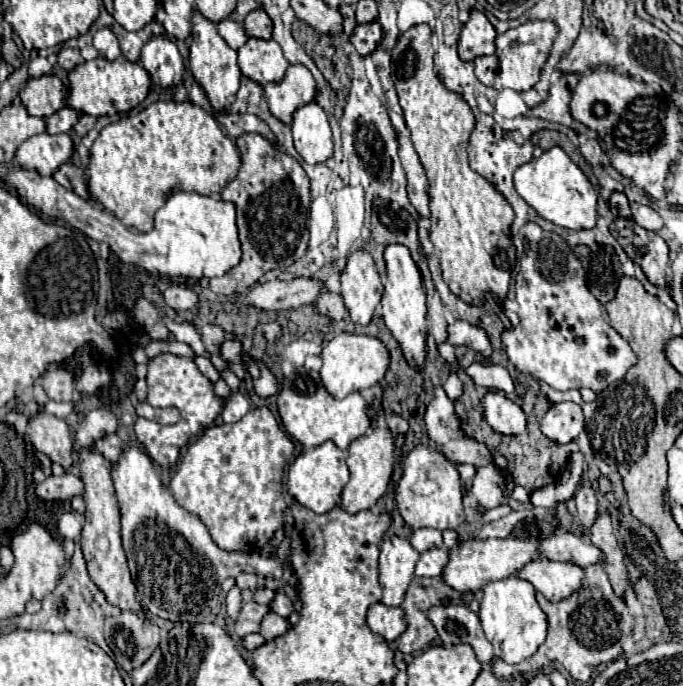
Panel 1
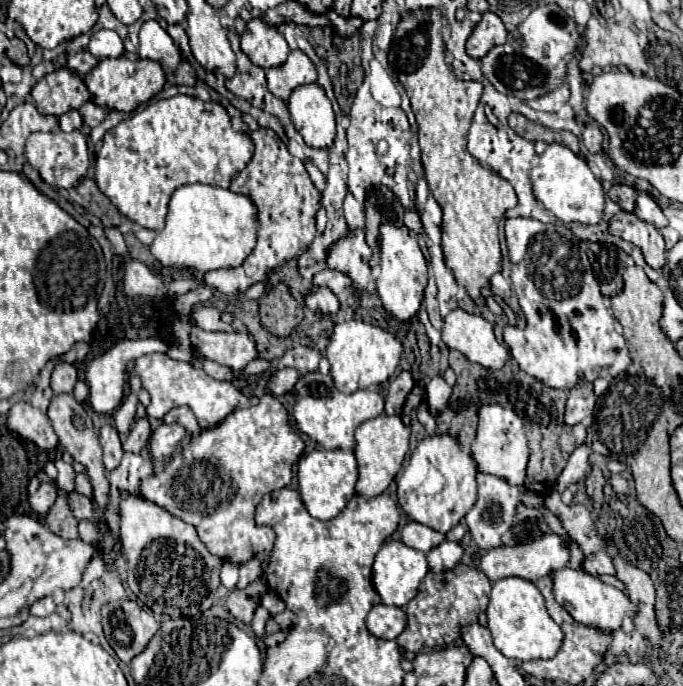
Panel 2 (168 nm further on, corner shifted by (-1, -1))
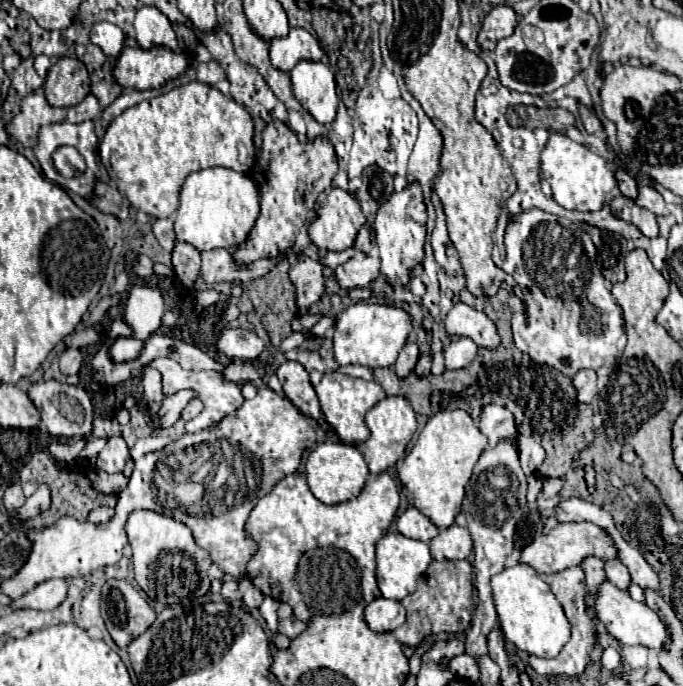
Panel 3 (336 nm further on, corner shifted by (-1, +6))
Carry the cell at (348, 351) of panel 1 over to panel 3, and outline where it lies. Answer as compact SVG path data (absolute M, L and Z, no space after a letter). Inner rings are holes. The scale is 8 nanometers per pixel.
M358 302L348 306L334 324L334 356L340 366L368 366L368 368L390 368L394 366L400 350L406 344L408 332L412 330L410 316L402 308L386 304Z

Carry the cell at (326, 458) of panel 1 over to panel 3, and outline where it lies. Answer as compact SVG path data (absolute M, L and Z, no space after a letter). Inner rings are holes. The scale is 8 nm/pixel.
M322 442L308 454L308 460L306 460L308 486L310 486L312 494L328 506L342 504L346 500L356 498L366 482L366 476L368 476L368 466L364 462L360 450L356 446L350 446L350 444Z

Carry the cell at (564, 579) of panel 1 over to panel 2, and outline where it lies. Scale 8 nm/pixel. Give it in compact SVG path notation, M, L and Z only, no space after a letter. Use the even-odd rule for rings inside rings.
M564 567L564 571L552 573L552 577L554 577L556 601L582 625L588 625L588 627L614 635L614 633L622 631L624 617L634 619L634 615L638 611L638 607L628 599L628 595L624 591L618 591L618 589L602 583L600 579L588 575L586 571L574 571L570 567Z

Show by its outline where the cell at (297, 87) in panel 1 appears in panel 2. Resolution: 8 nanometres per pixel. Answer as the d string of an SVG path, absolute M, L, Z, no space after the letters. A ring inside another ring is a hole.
M300 49L290 51L288 59L282 65L270 67L266 71L268 89L284 101L288 101L288 95L292 93L292 87L298 87L300 83L314 83L316 77L318 77L318 73L316 73L314 63Z

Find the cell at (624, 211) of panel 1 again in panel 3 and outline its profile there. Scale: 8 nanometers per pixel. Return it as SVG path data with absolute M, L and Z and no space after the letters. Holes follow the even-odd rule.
M616 170L616 180L618 180L618 188L626 198L636 198L638 188L636 188L636 180L632 176L628 176L624 170Z

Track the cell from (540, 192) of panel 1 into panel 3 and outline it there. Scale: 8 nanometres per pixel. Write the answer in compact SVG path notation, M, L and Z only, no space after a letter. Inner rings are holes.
M552 132L542 150L542 176L552 188L554 200L566 210L594 212L606 202L606 196L616 188L614 172L606 168L606 160L594 154L590 148L572 142L566 134Z

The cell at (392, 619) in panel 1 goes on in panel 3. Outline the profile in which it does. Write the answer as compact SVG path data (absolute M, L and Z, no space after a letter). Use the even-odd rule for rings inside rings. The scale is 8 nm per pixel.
M376 598L372 600L366 610L366 622L374 632L392 632L406 620L406 610L398 600Z

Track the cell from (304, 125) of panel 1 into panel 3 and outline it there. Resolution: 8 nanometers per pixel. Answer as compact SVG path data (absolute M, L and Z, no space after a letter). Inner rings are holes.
M298 62L292 72L292 92L302 108L320 124L332 124L336 118L336 82L332 70L324 62Z

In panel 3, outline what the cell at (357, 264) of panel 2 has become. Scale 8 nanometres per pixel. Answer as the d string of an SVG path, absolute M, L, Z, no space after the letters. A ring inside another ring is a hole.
M332 188L322 194L308 234L320 250L342 252L354 248L354 240L364 224L366 218L354 196L340 188Z

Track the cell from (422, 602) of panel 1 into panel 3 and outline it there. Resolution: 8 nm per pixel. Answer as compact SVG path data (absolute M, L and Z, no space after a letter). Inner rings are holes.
M442 560L432 562L418 582L416 592L408 594L402 600L408 616L406 622L394 630L398 642L416 648L426 636L432 634L458 634L470 626L470 618L476 604L476 588L474 588L474 570L468 560Z

